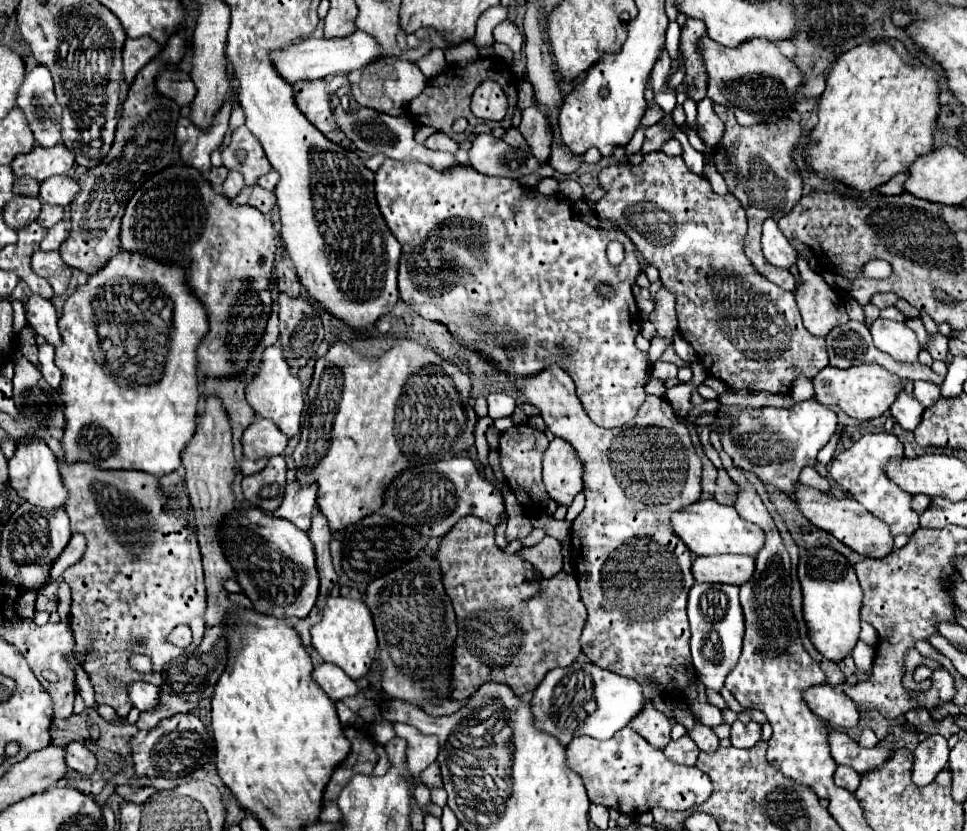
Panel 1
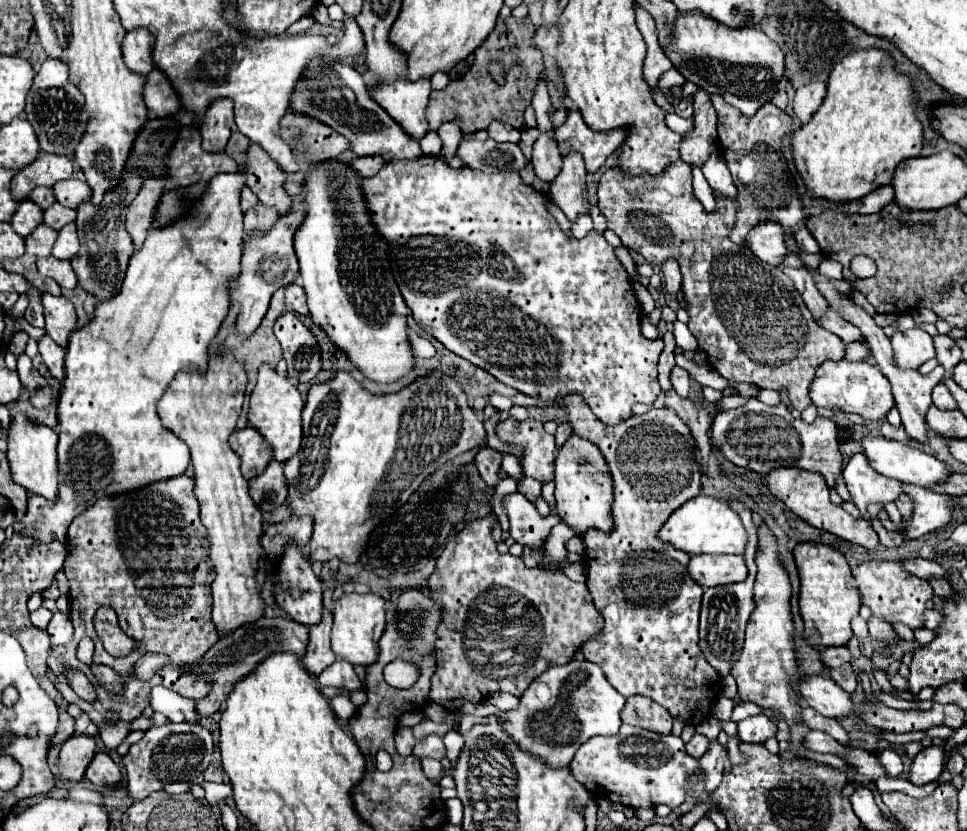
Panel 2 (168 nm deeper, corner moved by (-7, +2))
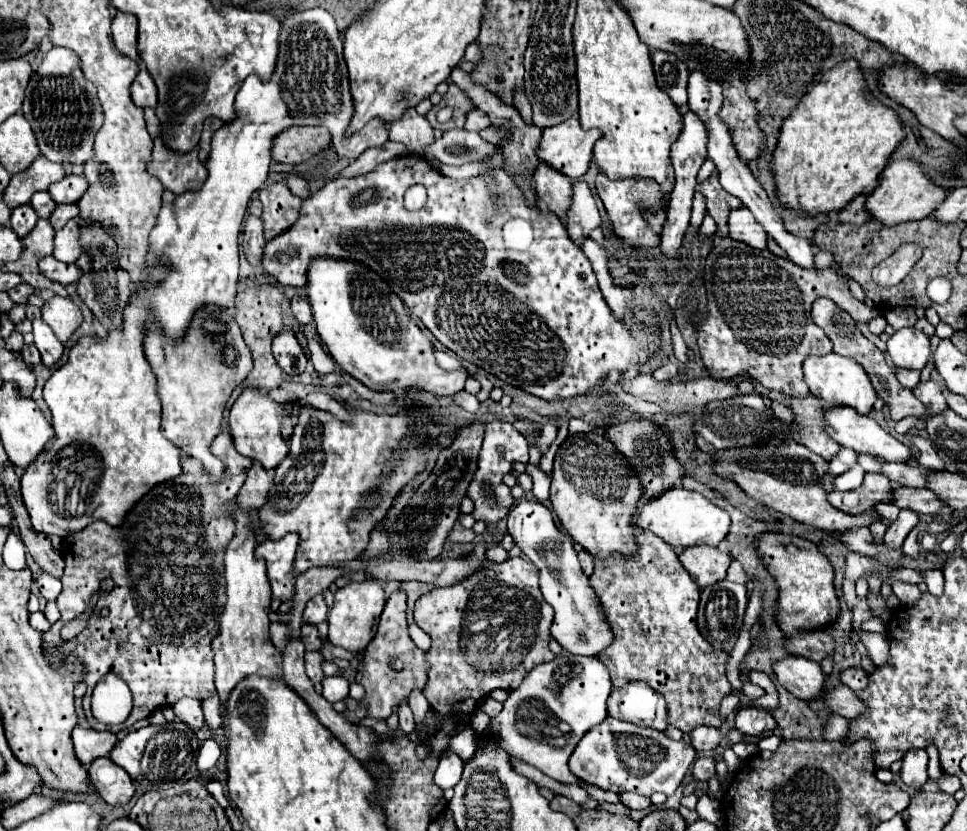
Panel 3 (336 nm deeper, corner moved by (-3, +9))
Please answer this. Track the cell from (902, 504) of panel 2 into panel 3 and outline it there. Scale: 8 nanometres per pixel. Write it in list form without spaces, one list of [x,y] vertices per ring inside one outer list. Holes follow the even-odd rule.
[[[865,473],[865,481],[859,489],[855,491],[845,491],[845,493],[829,493],[827,499],[831,501],[833,507],[851,513],[851,515],[861,515],[863,511],[867,511],[869,507],[873,507],[873,503],[883,501],[883,503],[891,503],[891,481],[885,475],[875,475],[875,473]]]

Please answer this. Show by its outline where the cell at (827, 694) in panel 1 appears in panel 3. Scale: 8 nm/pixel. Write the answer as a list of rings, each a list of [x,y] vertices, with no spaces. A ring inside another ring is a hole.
[[[793,655],[777,661],[773,665],[773,671],[779,683],[799,699],[805,699],[805,701],[819,699],[827,689],[825,685],[827,677],[821,665],[811,659],[801,659]]]

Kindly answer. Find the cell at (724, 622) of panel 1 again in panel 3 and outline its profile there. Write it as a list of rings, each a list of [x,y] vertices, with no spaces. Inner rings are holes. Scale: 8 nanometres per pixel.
[[[723,579],[723,581],[717,581],[715,585],[709,585],[709,587],[701,589],[697,627],[699,627],[699,633],[703,635],[703,639],[707,639],[715,649],[731,653],[731,649],[737,643],[739,629],[743,627],[747,601],[749,601],[747,583],[731,583],[731,581]]]

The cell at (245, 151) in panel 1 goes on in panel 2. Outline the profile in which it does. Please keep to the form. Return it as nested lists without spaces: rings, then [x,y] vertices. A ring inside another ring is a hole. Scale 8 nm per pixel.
[[[251,144],[247,150],[247,164],[245,164],[245,176],[249,188],[257,194],[257,198],[265,206],[277,208],[279,216],[287,214],[293,204],[293,196],[285,192],[285,174],[259,150],[259,146]]]

